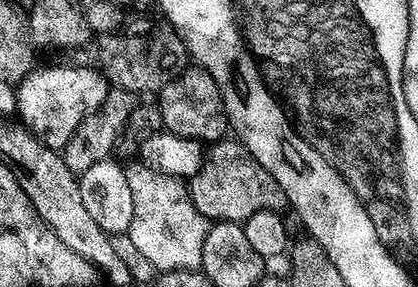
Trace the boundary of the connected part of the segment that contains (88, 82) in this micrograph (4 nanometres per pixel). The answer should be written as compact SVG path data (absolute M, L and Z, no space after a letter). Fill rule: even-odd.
M69 63L54 65L51 69L35 67L18 84L17 116L30 132L53 149L62 150L72 139L76 127L104 103L108 82L94 69L80 69Z

